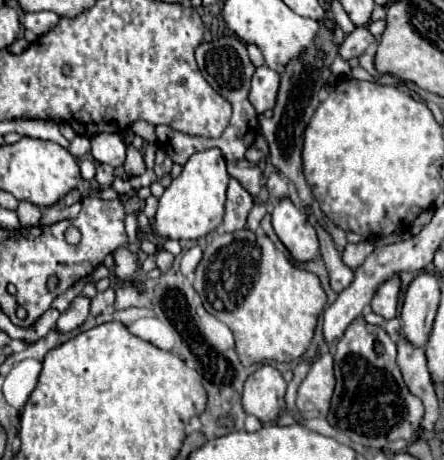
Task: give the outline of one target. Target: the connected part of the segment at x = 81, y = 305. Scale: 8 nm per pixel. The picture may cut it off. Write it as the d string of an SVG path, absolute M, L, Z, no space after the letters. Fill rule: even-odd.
M77 296L71 306L59 316L57 320L57 332L71 332L75 328L79 328L87 316L89 316L89 298L85 296Z

